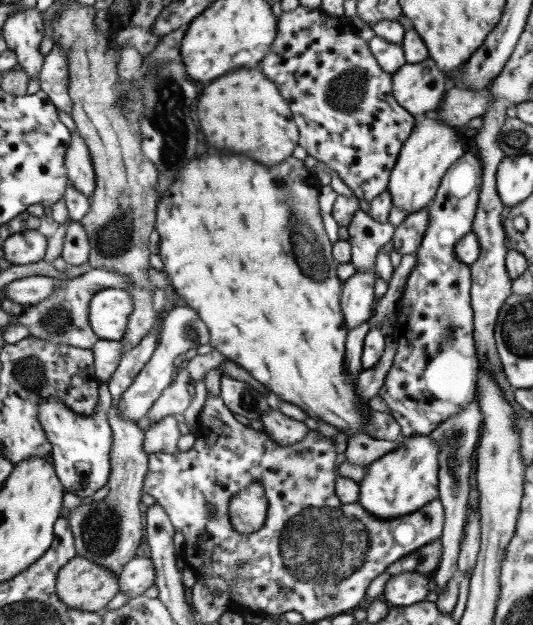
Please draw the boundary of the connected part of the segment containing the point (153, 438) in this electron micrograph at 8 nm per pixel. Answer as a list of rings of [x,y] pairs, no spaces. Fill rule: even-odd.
[[[174,416],[165,417],[147,431],[144,449],[149,455],[166,452],[178,453],[182,436],[178,419]]]

